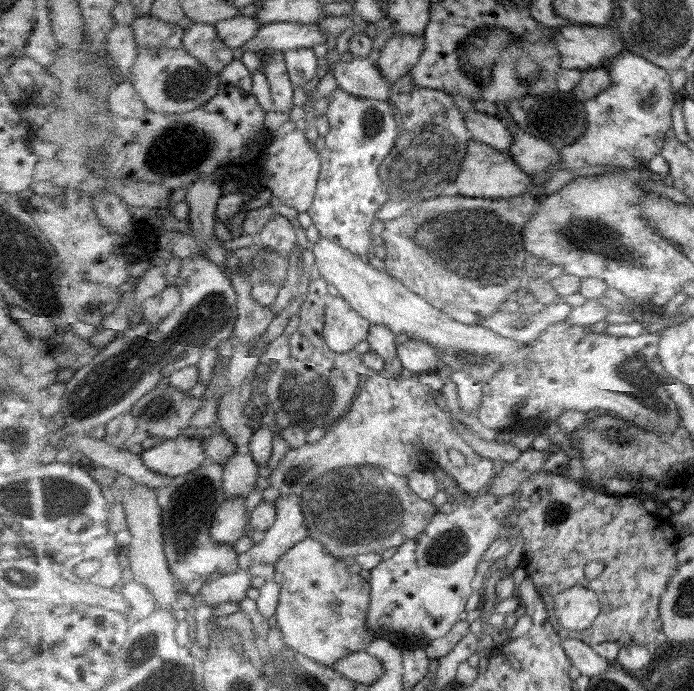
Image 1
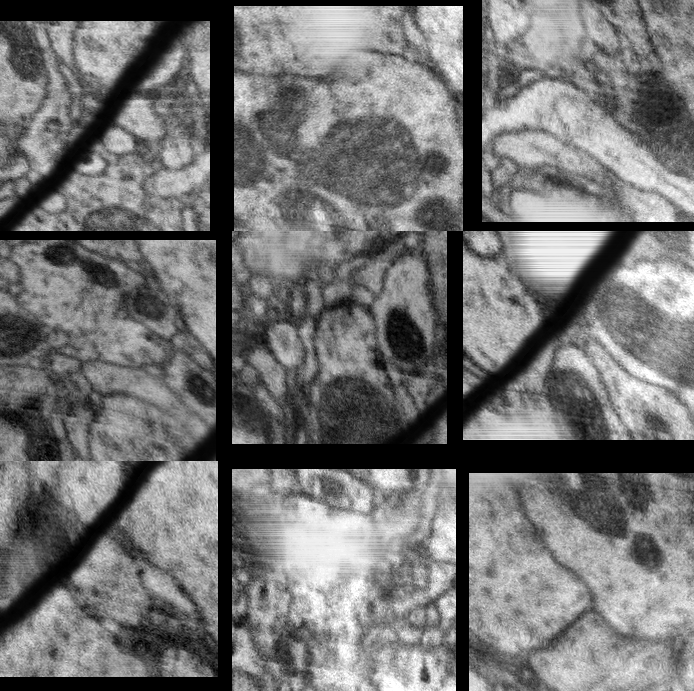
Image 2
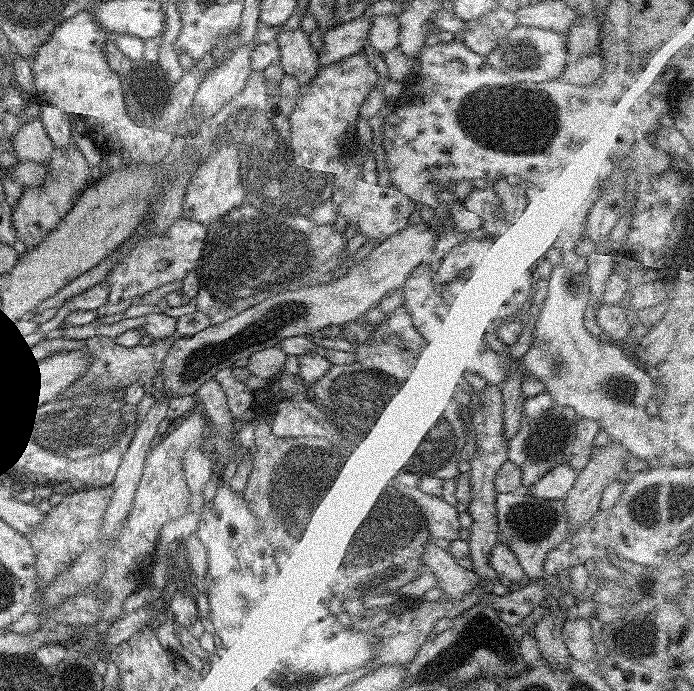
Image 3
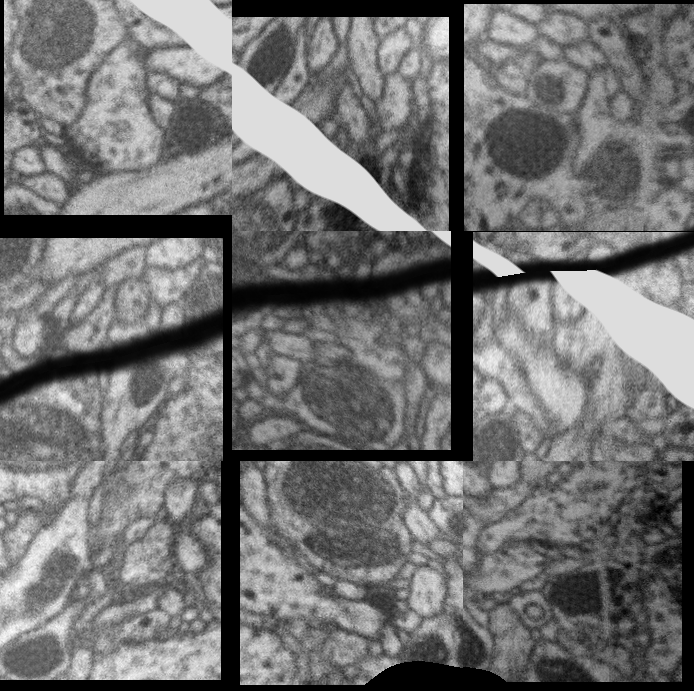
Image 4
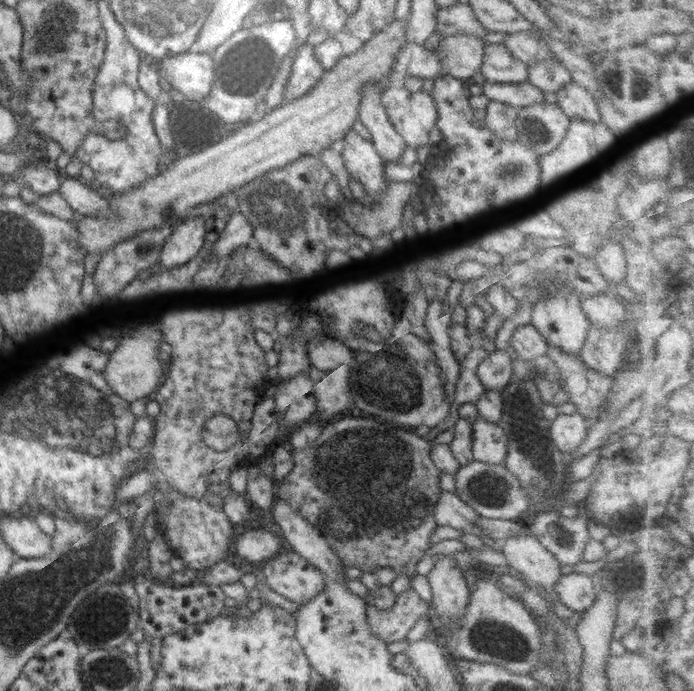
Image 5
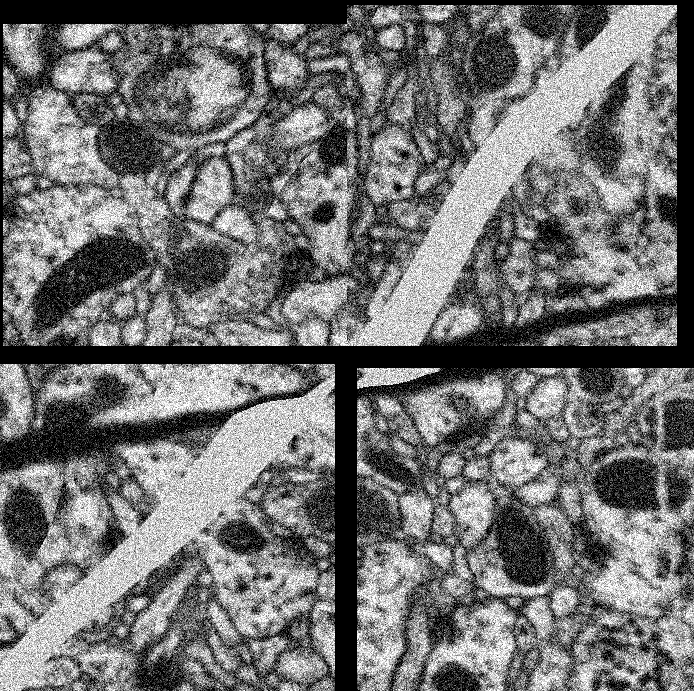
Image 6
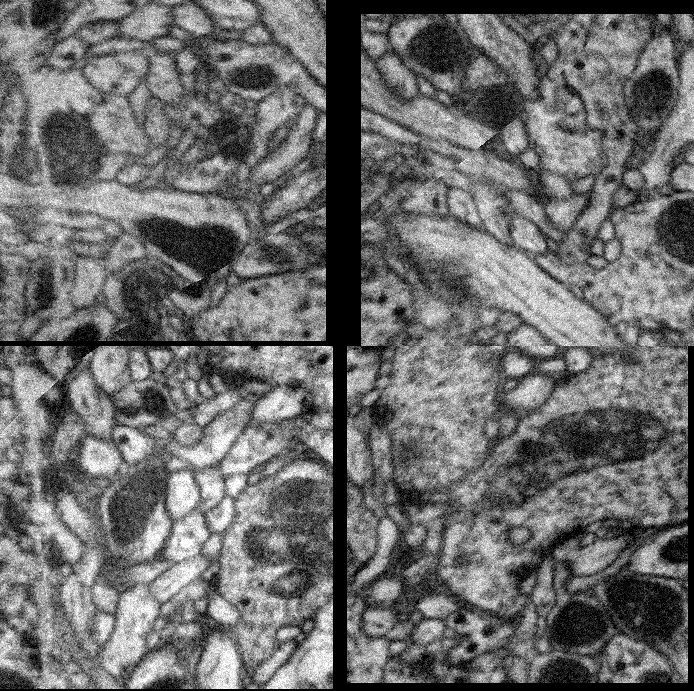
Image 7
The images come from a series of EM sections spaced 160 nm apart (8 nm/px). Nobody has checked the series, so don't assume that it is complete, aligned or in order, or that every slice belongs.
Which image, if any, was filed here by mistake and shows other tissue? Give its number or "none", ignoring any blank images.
2

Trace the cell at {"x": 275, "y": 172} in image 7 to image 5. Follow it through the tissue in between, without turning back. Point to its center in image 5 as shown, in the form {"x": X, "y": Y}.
{"x": 361, "y": 161}

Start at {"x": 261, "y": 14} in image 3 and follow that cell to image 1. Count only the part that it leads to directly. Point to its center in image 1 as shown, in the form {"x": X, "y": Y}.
{"x": 408, "y": 6}

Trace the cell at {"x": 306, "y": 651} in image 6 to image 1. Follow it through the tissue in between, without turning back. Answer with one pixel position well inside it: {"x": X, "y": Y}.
{"x": 362, "y": 668}

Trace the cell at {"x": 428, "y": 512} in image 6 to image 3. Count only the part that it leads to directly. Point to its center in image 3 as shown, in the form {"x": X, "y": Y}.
{"x": 454, "y": 580}

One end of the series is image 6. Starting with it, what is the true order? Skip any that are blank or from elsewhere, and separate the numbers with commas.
6, 1, 3, 4, 5, 7

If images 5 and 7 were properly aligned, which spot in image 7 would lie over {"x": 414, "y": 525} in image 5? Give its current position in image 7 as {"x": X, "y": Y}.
{"x": 257, "y": 569}

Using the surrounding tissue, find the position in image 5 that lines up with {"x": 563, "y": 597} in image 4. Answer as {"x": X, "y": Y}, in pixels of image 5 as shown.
{"x": 603, "y": 582}

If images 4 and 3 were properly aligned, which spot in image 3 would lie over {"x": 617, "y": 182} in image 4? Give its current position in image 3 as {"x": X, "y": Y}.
{"x": 615, "y": 165}

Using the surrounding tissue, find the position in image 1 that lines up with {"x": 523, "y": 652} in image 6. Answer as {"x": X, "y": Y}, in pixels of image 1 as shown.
{"x": 193, "y": 643}

